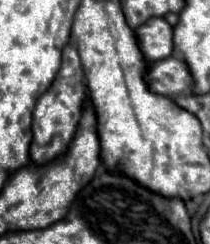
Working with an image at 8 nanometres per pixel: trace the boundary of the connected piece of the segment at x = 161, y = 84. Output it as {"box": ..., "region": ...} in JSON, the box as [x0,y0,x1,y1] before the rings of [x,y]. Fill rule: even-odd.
{"box":[147,56,193,97],"region":[[[175,56],[147,66],[147,85],[154,93],[172,97],[190,92],[193,78],[185,61]]]}

